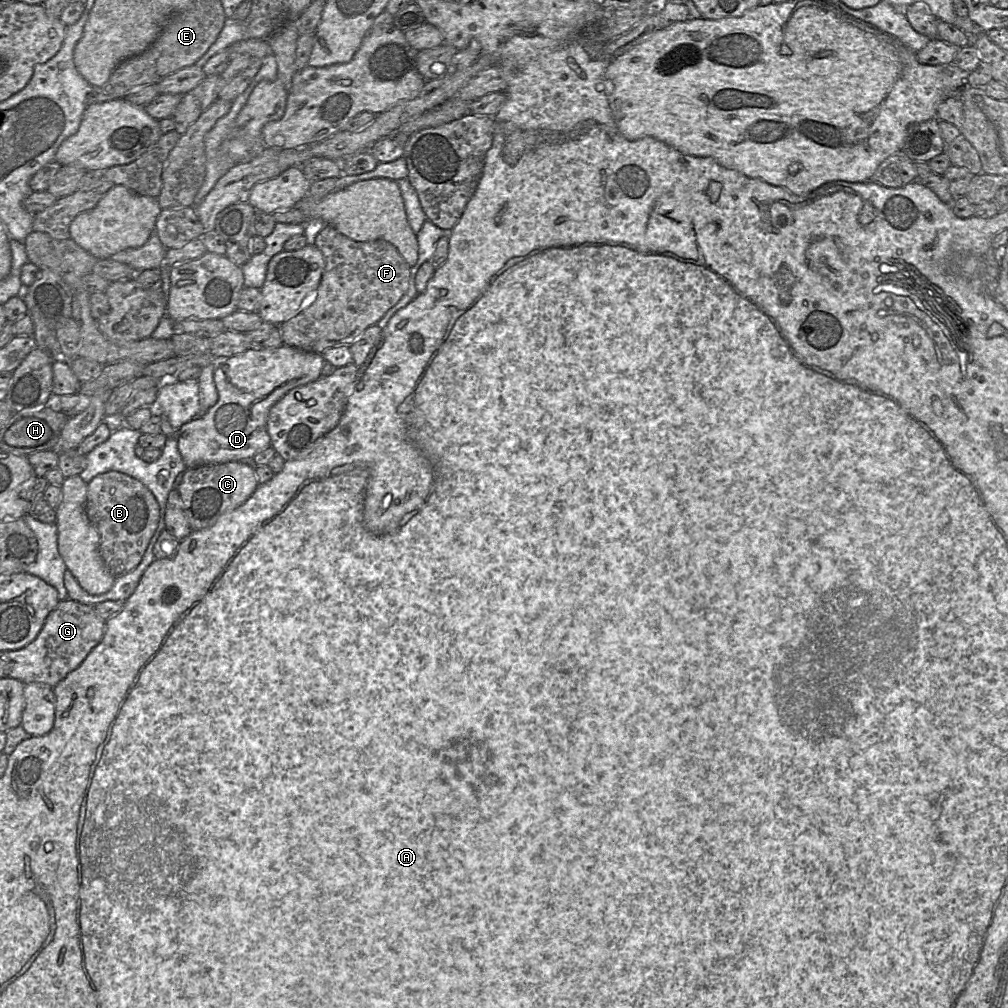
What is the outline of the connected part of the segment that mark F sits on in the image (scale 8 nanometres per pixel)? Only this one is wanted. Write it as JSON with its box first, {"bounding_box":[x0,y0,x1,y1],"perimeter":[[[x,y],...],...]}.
{"bounding_box":[280,225,411,354],"perimeter":[[[326,225],[318,233],[314,244],[325,260],[320,284],[311,301],[296,316],[280,325],[280,333],[283,345],[322,354],[332,347],[349,347],[368,327],[375,325],[407,291],[411,267],[391,243],[385,240],[354,241],[330,225]]]}

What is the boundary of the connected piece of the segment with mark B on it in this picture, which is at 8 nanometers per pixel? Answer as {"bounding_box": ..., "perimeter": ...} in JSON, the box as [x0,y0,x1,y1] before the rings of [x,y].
{"bounding_box":[86,471,160,578],"perimeter":[[[118,471],[94,477],[87,485],[86,513],[100,535],[100,555],[116,578],[134,570],[141,562],[155,533],[160,507],[153,493],[139,480]]]}

